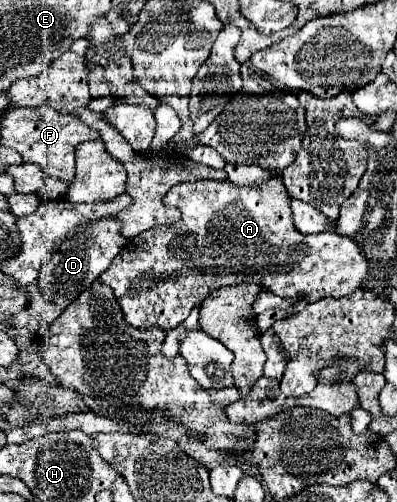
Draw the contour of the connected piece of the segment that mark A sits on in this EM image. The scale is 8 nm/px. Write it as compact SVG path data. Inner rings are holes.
M270 172L268 180L252 186L240 186L228 180L184 182L166 192L164 204L180 208L182 220L174 226L152 228L142 232L142 236L128 240L126 248L112 260L110 268L100 274L100 282L112 288L126 322L136 328L176 328L188 318L192 308L198 308L206 296L222 286L254 282L262 290L280 298L304 298L306 302L316 302L324 296L348 296L360 286L366 272L372 270L372 264L354 240L348 240L334 230L302 234L294 228L290 196L278 172Z

